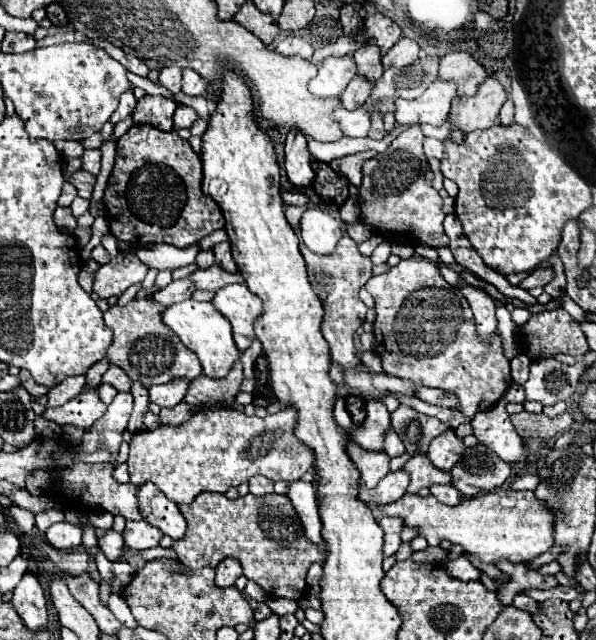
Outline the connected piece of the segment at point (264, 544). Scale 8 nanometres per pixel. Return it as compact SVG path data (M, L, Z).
M204 492L202 496L198 496L198 500L194 500L194 504L188 504L186 508L180 506L180 512L184 514L186 522L188 522L188 530L186 536L178 542L174 542L174 552L178 554L178 560L182 560L182 564L186 564L188 568L196 570L196 568L204 568L204 566L212 566L216 568L216 564L224 558L236 558L242 568L244 568L244 576L248 580L254 580L266 594L270 596L278 596L278 598L288 598L288 600L300 600L306 596L306 572L314 562L324 562L324 544L314 548L314 544L306 542L306 536L302 532L302 524L298 520L298 514L294 512L294 506L290 504L288 496L280 496L280 494L266 494L266 496L240 496L236 500L228 500L224 494L218 496L214 492Z

